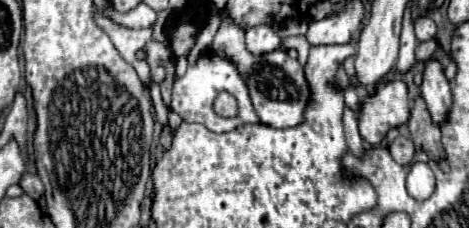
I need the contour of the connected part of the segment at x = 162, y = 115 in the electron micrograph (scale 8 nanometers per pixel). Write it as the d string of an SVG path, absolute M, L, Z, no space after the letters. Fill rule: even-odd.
M153 83L150 87L150 95L153 103L153 107L155 110L156 118L158 122L165 126L168 124L168 112L167 107L164 105L161 92L160 92L160 84Z

